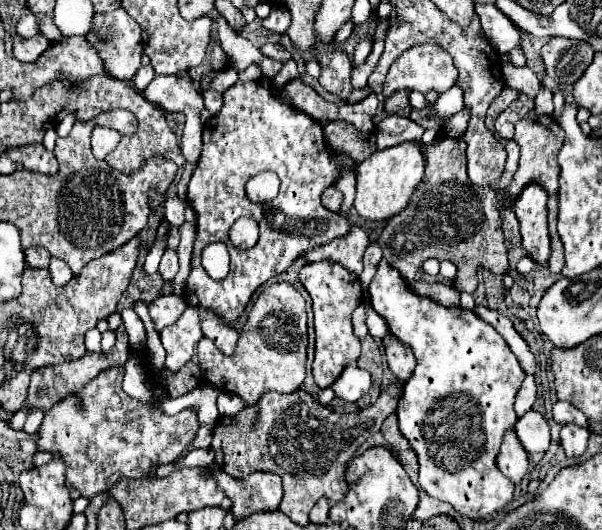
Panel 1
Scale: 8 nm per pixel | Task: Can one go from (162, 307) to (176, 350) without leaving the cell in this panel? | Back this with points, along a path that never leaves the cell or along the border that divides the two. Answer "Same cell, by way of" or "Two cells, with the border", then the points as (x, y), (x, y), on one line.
Two cells, with the border (160, 331), (165, 327), (174, 324), (183, 314), (185, 308), (187, 308), (188, 305)

